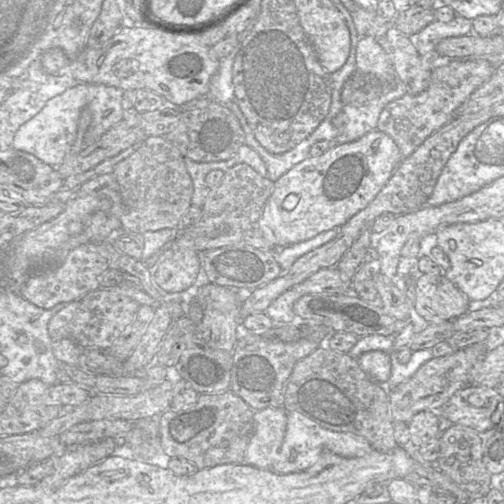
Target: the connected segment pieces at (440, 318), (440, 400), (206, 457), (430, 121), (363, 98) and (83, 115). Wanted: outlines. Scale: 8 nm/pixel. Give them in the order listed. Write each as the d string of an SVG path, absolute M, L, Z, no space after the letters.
M443 274L418 277L414 314L429 324L454 321L467 313L469 306L469 299Z
M477 343L426 362L410 379L388 392L393 421L408 423L419 412L440 412L456 392L470 385L477 366L482 363L487 353L485 344Z
M229 389L218 394L201 394L195 404L179 411L167 409L158 416L161 451L169 458L185 458L197 469L243 464L254 432L253 415L247 403Z
M450 59L445 64L431 71L430 84L417 95L406 94L388 103L382 110L377 124L377 130L390 136L401 153L402 159L411 155L430 135L446 125L453 113L459 108L478 87L482 86L494 73L495 68L486 60Z
M355 71L341 90L343 105L362 106L376 100L383 93L383 86L373 76Z
M78 83L47 101L45 106L17 130L12 147L57 167L70 153L91 145L125 118L121 107L123 91L101 84Z

